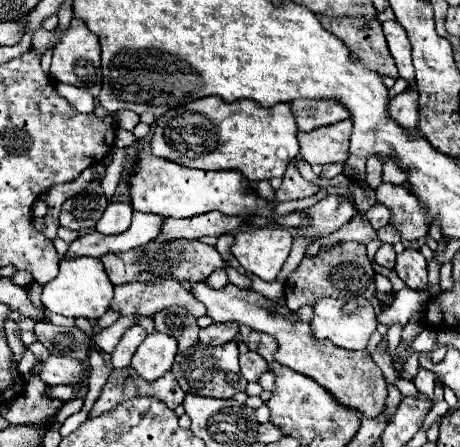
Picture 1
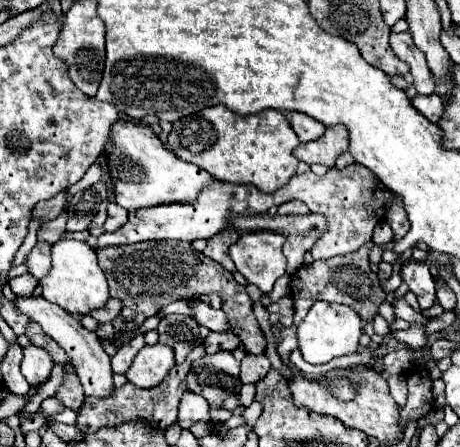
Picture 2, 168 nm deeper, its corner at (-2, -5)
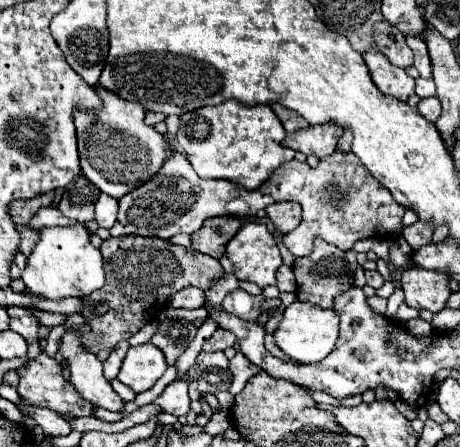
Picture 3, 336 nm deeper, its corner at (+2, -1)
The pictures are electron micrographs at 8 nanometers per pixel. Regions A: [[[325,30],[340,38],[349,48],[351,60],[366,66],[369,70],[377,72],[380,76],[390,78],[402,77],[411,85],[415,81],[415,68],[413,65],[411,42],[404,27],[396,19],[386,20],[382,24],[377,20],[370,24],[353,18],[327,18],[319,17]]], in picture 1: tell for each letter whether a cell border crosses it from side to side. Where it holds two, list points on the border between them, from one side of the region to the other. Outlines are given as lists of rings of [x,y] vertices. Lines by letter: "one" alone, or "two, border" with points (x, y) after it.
A: two, border (381, 24), (389, 54), (394, 60), (399, 75)

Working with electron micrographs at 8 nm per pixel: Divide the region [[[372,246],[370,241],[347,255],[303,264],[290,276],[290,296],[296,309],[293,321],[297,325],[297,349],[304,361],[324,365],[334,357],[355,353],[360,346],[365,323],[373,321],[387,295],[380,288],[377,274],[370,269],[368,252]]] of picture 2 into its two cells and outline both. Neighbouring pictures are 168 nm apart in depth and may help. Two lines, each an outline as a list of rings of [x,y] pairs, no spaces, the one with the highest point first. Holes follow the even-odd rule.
[[[372,241],[360,246],[360,249],[347,255],[337,255],[328,260],[315,260],[310,265],[302,265],[290,276],[290,296],[293,300],[296,315],[294,325],[299,325],[306,317],[310,307],[316,301],[339,303],[355,309],[361,314],[365,323],[371,323],[378,314],[378,307],[386,299],[386,293],[380,288],[378,276],[370,269],[369,251]]]
[[[316,301],[310,307],[308,314],[296,327],[298,348],[304,361],[312,365],[324,365],[334,359],[355,353],[360,346],[360,336],[363,335],[365,322],[355,309],[339,303]]]

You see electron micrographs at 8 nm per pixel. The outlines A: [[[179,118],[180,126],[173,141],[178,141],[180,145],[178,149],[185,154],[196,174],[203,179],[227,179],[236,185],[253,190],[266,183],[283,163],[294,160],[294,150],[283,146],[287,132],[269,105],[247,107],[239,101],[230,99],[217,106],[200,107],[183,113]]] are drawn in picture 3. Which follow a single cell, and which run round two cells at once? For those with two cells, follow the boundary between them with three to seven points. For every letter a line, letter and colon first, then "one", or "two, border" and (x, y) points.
A: one

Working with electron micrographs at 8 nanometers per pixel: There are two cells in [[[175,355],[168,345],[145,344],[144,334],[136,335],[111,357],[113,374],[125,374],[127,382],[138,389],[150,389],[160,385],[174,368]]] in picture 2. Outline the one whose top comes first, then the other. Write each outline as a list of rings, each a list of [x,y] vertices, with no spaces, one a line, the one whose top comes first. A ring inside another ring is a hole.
[[[144,334],[136,335],[116,351],[114,357],[111,357],[111,369],[113,374],[126,374],[132,364],[138,351],[145,345]]]
[[[160,342],[145,344],[134,357],[125,377],[138,389],[150,389],[160,385],[174,365],[175,355],[168,345],[161,345]]]

